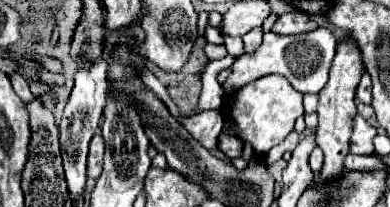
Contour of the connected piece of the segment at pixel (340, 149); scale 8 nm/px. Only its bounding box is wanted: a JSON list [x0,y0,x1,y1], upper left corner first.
[317,38,365,178]

